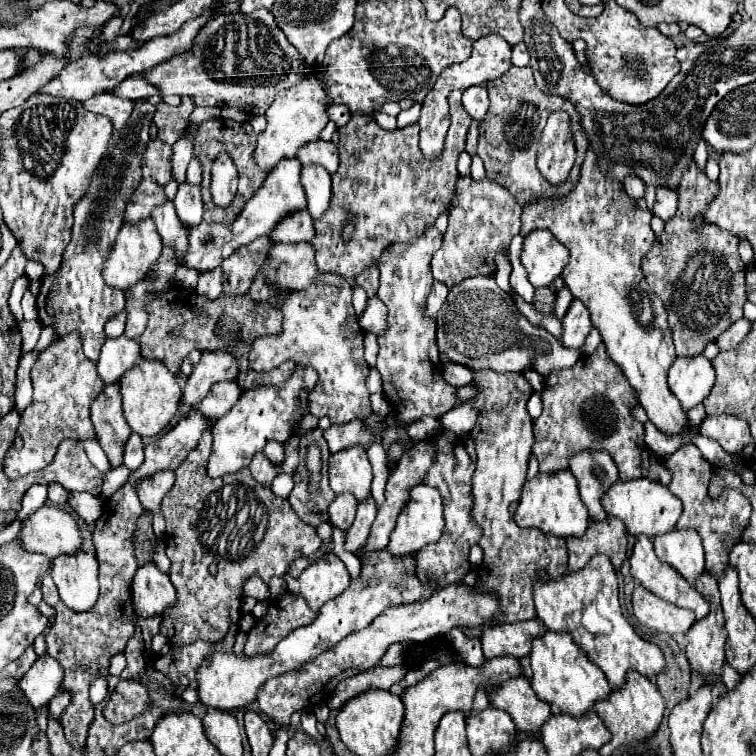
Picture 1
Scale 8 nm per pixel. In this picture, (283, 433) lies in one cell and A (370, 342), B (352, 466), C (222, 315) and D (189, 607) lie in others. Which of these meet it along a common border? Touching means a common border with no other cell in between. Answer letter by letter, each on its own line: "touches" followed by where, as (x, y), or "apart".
A: apart
B: apart
C: touches (272, 385)
D: touches (209, 458)

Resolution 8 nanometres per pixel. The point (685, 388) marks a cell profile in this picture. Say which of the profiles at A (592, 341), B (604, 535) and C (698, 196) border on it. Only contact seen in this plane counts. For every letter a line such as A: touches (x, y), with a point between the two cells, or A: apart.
A: apart
B: apart
C: touches (689, 355)

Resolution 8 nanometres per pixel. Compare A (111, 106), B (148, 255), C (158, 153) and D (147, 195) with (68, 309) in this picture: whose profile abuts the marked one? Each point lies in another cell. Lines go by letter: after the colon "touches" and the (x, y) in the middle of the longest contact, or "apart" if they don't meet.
A: touches (127, 118)
B: touches (105, 260)
C: touches (142, 157)
D: touches (129, 198)

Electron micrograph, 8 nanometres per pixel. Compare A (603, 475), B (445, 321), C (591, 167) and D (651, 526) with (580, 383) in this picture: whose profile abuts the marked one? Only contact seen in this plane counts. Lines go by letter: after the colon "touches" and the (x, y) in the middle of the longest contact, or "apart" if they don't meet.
A: touches (596, 449)
B: touches (561, 368)
C: touches (621, 371)
D: touches (630, 479)

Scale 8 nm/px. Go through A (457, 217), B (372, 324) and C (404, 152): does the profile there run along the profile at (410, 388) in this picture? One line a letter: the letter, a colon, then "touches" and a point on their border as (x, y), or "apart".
A: touches (433, 256)
B: touches (387, 313)
C: touches (402, 242)

